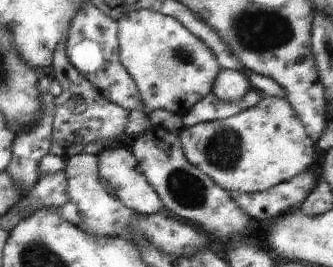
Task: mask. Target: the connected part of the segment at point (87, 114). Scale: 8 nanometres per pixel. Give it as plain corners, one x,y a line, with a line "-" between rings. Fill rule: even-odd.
66,42
60,45
53,57
53,78
62,87
60,96
55,97
54,135
51,137
51,153
61,159
68,160
75,154
95,140
110,140
105,146
108,147
112,141
123,141
125,135
120,139
113,139
124,132
124,126
128,120
128,111
110,102
104,95
93,87
93,84
84,78
74,65
69,61
66,54

